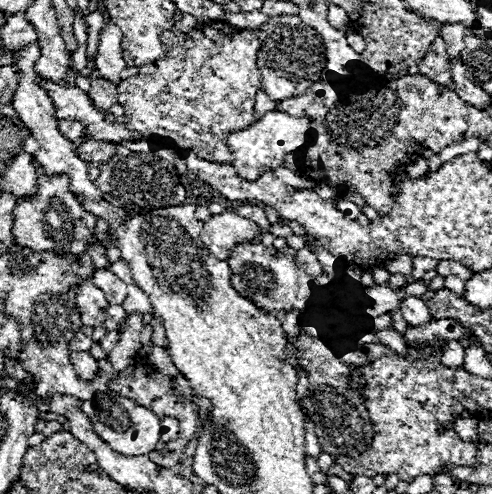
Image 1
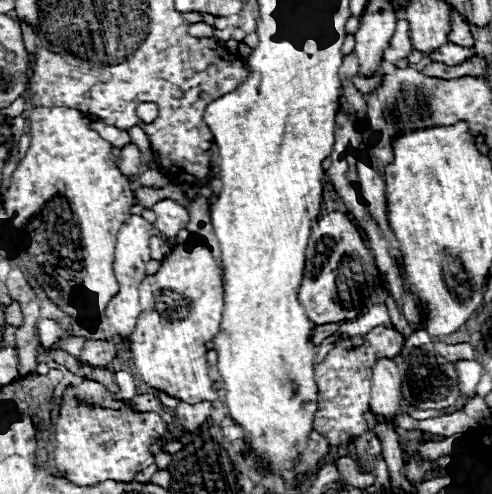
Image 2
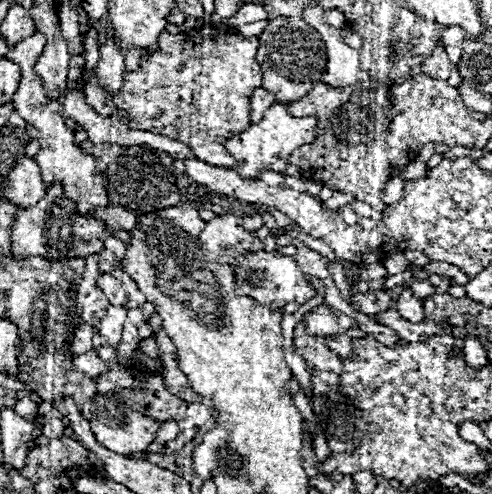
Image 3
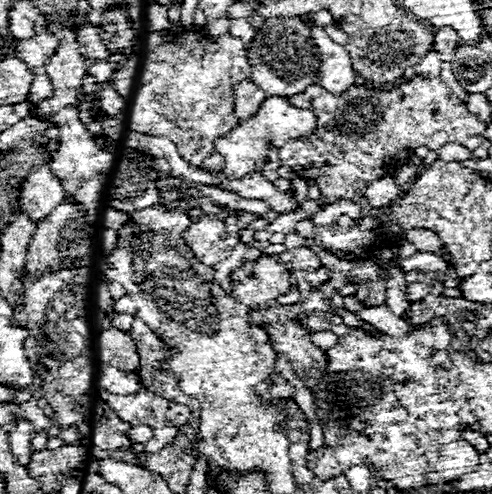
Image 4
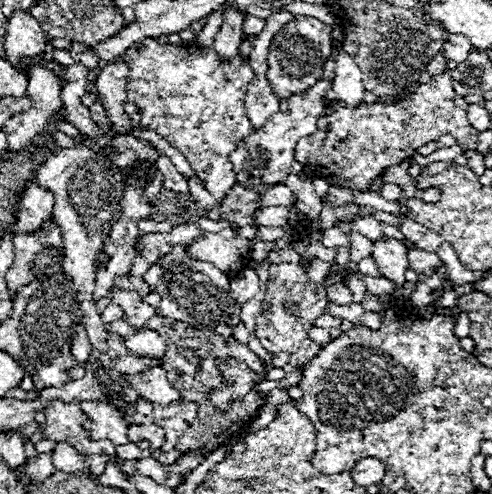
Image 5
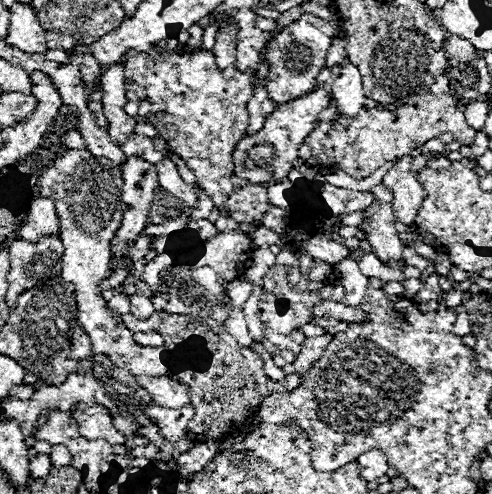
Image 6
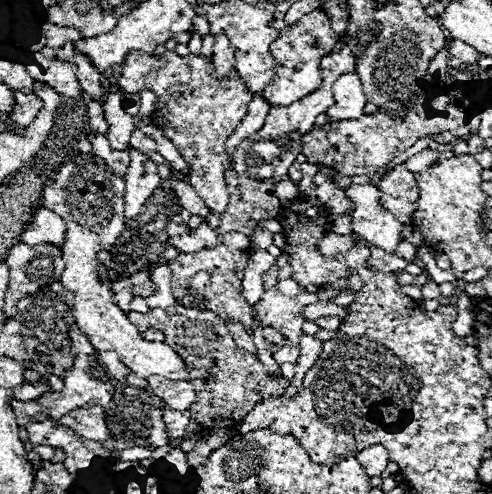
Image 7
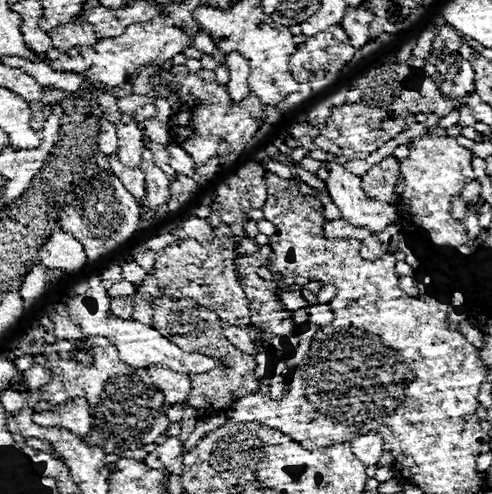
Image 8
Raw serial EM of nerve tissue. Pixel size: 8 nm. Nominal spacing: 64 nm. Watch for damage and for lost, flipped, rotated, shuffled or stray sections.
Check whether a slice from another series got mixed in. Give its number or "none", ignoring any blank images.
2

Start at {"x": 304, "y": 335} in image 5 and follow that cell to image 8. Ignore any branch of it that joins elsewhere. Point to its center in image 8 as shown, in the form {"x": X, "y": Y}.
{"x": 266, "y": 312}

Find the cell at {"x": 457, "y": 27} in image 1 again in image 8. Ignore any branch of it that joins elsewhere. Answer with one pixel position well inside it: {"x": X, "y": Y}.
{"x": 450, "y": 39}

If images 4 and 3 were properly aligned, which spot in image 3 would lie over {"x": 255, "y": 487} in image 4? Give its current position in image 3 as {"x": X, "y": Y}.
{"x": 265, "y": 488}

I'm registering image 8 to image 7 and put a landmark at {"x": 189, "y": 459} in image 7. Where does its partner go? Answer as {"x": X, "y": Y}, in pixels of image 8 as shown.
{"x": 183, "y": 452}

